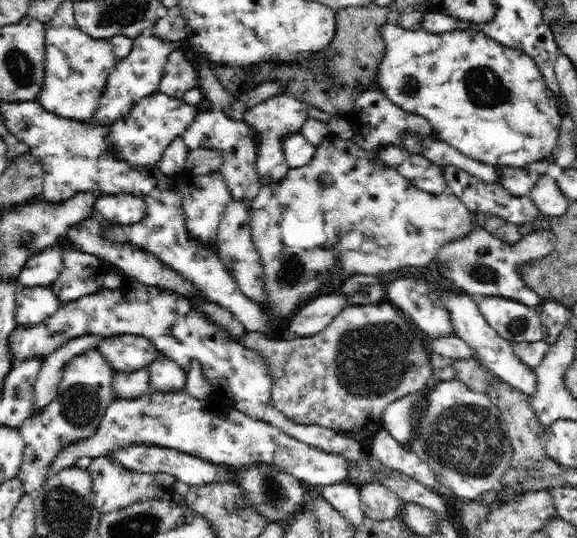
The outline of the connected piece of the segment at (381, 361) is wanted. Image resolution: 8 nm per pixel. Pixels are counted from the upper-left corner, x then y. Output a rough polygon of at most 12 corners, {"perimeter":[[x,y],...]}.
{"perimeter":[[394,305],[246,332],[284,417],[367,445],[432,376]]}

